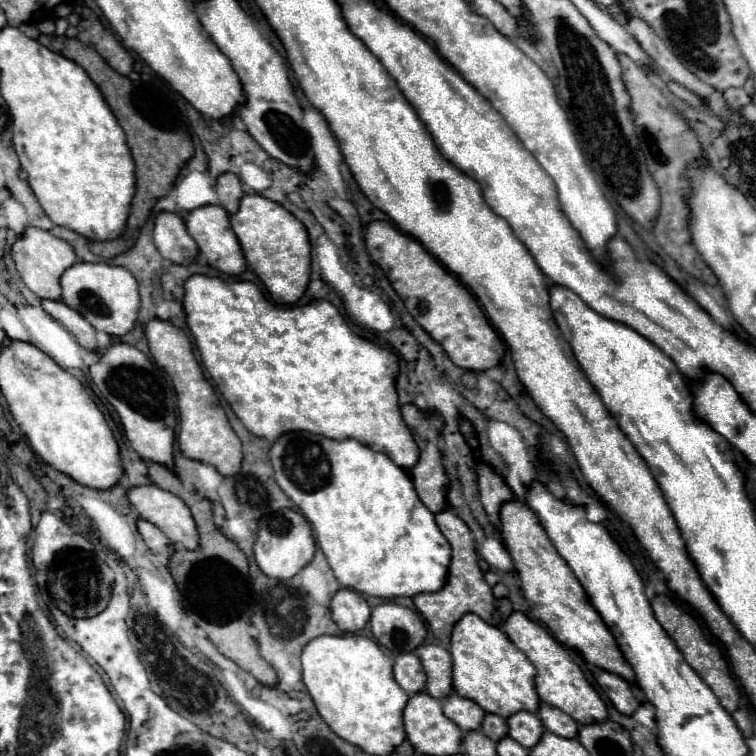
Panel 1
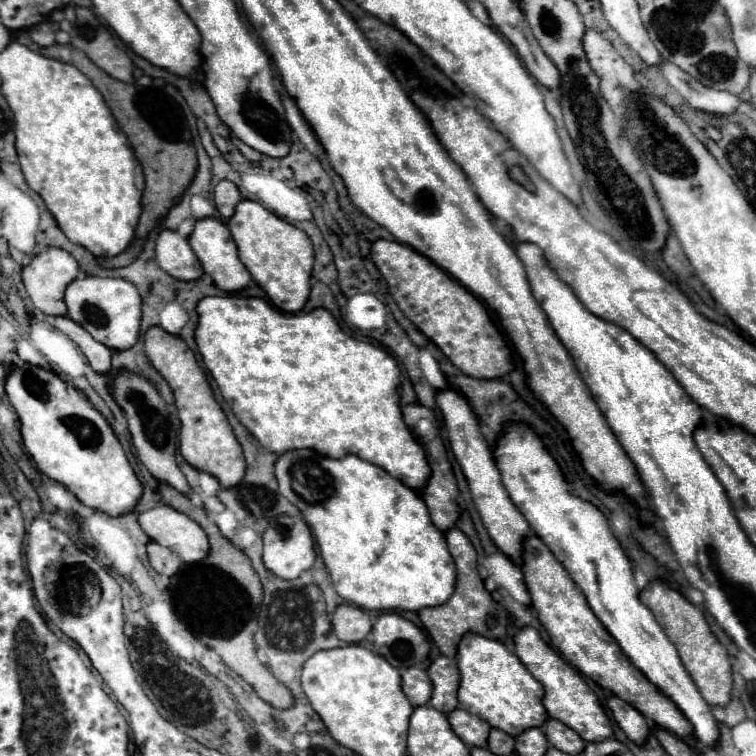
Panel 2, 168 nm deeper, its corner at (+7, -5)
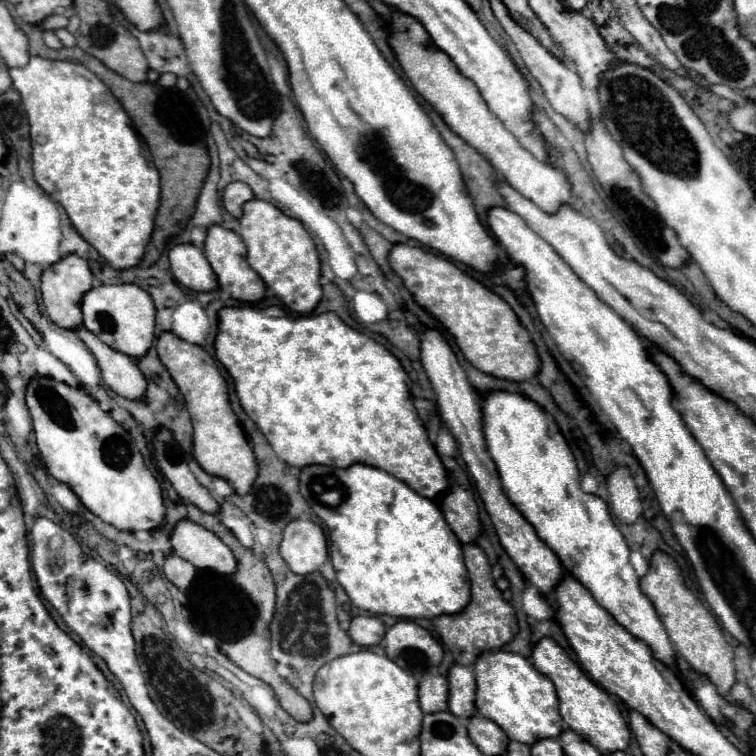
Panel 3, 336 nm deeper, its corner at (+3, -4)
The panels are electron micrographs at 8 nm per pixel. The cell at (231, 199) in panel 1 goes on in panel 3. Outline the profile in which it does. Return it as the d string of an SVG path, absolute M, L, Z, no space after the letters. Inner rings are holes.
M230 183L224 189L224 195L222 195L224 207L232 217L240 217L242 215L242 205L246 201L250 201L252 197L254 197L254 193L246 183Z

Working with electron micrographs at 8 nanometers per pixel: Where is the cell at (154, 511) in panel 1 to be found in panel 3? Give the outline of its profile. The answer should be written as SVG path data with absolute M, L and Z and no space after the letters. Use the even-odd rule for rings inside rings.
M190 519L178 521L170 543L174 553L190 561L196 569L210 569L220 575L236 573L234 553L212 531Z

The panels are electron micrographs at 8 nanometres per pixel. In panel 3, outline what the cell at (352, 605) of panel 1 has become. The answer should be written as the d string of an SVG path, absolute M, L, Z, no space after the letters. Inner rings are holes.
M366 615L354 617L350 623L350 629L348 629L348 635L352 637L352 641L362 647L378 645L382 641L384 633L386 633L384 623L378 617L366 617Z

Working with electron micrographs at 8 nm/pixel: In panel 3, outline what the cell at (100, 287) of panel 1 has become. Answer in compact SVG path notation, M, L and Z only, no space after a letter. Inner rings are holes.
M134 283L124 285L100 285L90 289L82 299L84 327L98 339L108 343L114 351L120 351L132 359L140 359L154 343L154 317L156 307L152 297Z

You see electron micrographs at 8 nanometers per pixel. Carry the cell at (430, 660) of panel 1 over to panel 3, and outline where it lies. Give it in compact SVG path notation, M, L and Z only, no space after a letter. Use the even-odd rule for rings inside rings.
M454 665L448 673L448 683L450 683L450 699L448 699L448 709L456 717L466 717L470 719L476 713L476 679L472 669Z

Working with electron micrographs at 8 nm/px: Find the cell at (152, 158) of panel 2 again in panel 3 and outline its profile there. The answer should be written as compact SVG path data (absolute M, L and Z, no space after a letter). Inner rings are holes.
M20 21L20 27L22 31L28 35L30 39L30 55L36 55L36 57L44 57L44 59L64 59L64 61L76 61L76 63L82 63L86 65L92 73L96 73L108 87L110 91L120 99L120 103L124 105L124 109L128 111L128 115L132 117L132 123L136 127L136 131L146 139L148 147L150 147L150 153L154 157L154 165L160 173L160 179L162 179L162 201L160 201L160 209L158 209L158 215L156 215L156 235L152 235L152 241L150 241L150 247L144 255L144 261L142 261L142 267L152 267L158 259L160 259L160 253L162 249L166 247L166 241L170 237L174 237L176 233L180 233L190 217L194 215L194 209L196 209L196 199L200 195L200 189L204 185L204 167L206 167L206 175L208 175L208 169L210 169L210 157L208 157L208 149L204 143L190 143L190 145L184 145L184 143L178 143L170 131L158 121L158 117L154 117L154 107L150 107L150 95L152 91L156 91L156 85L148 85L148 83L132 83L128 79L124 79L122 75L116 75L112 69L104 67L104 63L100 63L98 59L92 59L88 53L80 51L80 47L74 47L74 49L60 49L60 51L52 51L44 45L42 41L42 31L40 27L32 25L32 23L24 23Z

